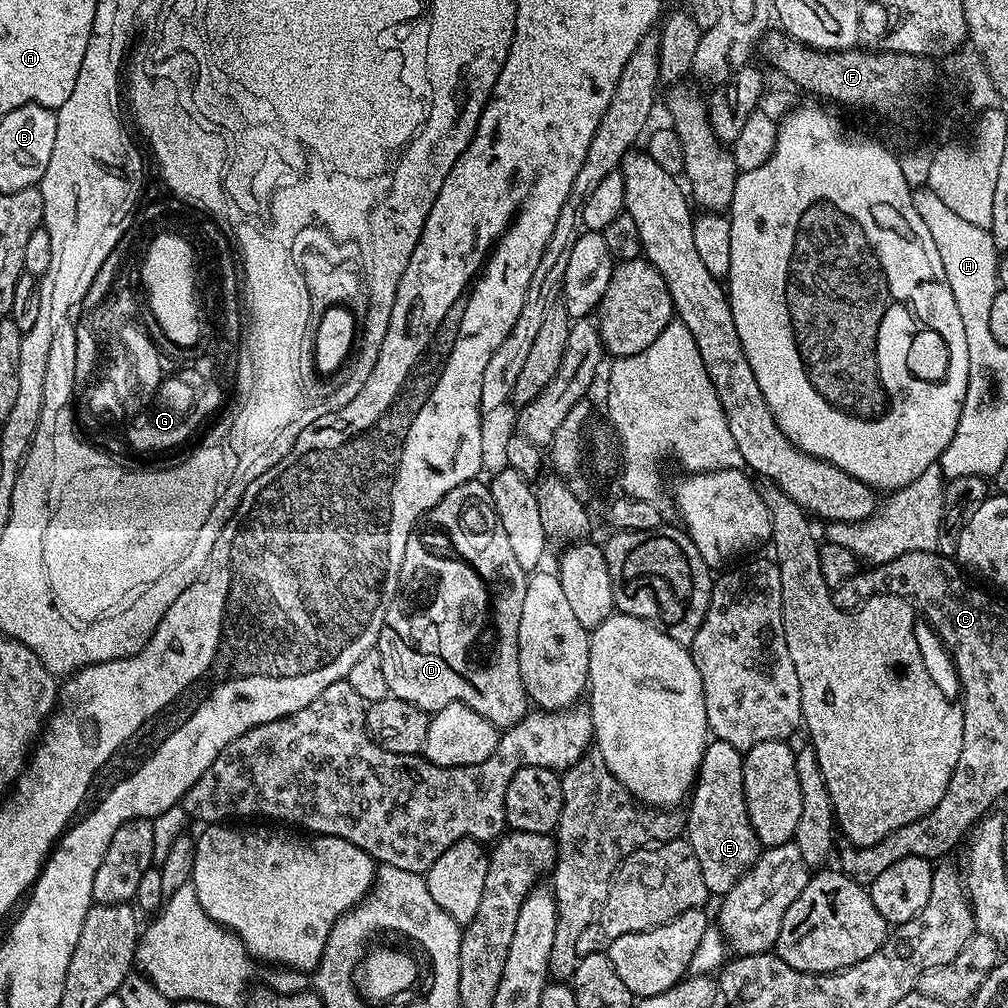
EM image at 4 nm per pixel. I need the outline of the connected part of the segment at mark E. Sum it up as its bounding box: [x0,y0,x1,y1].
[686,739,762,893]

